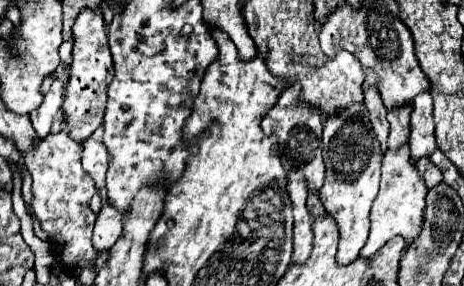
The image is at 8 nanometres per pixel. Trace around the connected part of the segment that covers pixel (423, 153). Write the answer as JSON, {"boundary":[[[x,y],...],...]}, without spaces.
{"boundary":[[[420,93],[420,97],[414,99],[414,111],[412,111],[412,133],[410,133],[410,157],[416,163],[422,157],[430,157],[436,149],[434,139],[434,121],[432,121],[432,97],[430,93]]]}

